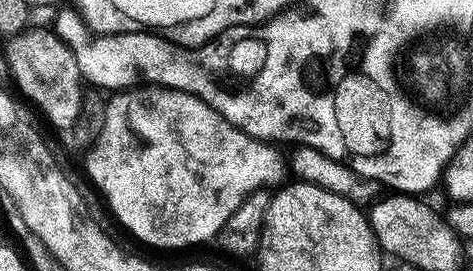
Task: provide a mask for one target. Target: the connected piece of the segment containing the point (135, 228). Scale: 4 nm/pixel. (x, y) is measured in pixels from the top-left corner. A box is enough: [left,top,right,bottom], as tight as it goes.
[89,86,287,248]

